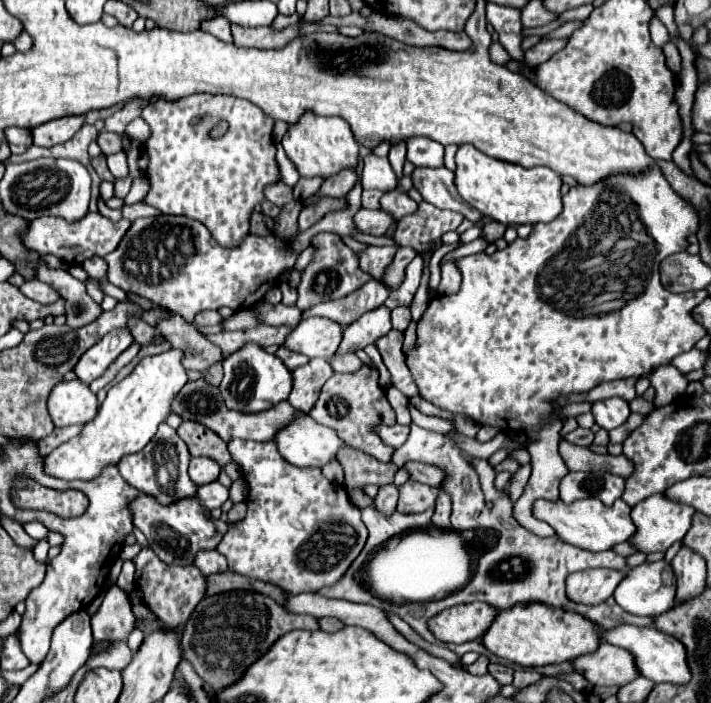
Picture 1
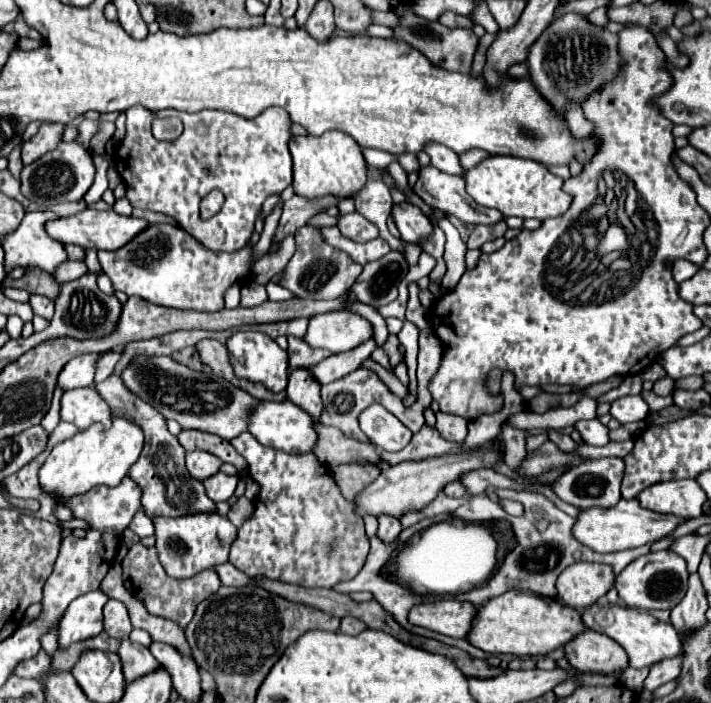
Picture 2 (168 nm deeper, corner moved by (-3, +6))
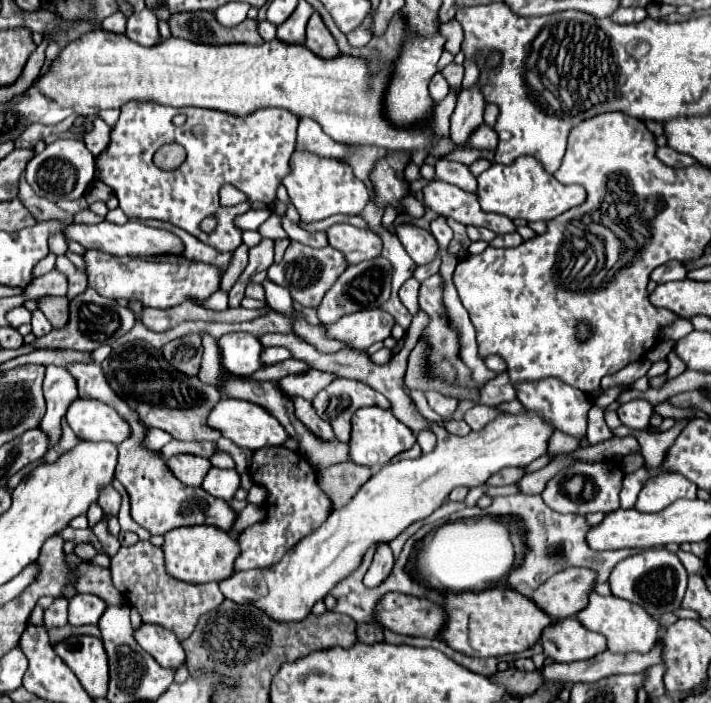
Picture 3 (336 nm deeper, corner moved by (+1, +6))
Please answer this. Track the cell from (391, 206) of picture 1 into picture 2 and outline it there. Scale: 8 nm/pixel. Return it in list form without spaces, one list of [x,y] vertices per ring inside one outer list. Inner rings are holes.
[[[409,201],[393,205],[391,217],[393,217],[403,241],[417,243],[417,241],[425,239],[433,231],[433,227],[431,227],[429,219],[425,217],[425,213],[417,205],[413,205]]]

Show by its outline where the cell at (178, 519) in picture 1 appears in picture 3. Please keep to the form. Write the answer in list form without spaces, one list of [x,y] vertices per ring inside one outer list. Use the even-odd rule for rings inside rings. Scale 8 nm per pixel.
[[[197,525],[189,529],[173,529],[165,535],[165,567],[167,573],[173,577],[201,585],[201,583],[219,583],[229,579],[235,573],[235,559],[239,557],[241,549],[235,537],[229,537],[229,533],[221,533],[221,529],[213,529],[209,525]]]

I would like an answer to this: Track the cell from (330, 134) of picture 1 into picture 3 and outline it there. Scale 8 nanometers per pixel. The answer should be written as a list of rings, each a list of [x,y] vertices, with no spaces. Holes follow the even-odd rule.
[[[293,153],[291,171],[285,175],[283,185],[289,193],[291,203],[297,207],[301,221],[313,223],[331,215],[359,215],[371,201],[369,189],[359,181],[351,167],[339,159],[313,157],[311,153]]]

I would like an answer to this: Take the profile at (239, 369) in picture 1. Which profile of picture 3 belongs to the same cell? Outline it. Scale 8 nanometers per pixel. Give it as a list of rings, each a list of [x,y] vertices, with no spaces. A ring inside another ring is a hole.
[[[227,333],[217,341],[217,345],[223,365],[233,375],[251,375],[263,367],[259,361],[263,347],[259,339],[249,333]]]

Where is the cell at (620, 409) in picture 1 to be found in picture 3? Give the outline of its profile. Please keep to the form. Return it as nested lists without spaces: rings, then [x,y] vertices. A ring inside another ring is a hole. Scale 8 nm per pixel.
[[[629,401],[617,409],[619,419],[633,429],[649,429],[649,419],[655,413],[653,405],[649,401]]]

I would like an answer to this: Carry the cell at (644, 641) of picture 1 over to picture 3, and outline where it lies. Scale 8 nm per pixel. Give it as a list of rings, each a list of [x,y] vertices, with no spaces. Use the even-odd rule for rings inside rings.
[[[595,591],[589,593],[589,603],[585,609],[577,613],[577,619],[591,631],[603,633],[607,639],[607,651],[611,653],[629,653],[629,651],[639,651],[647,653],[653,649],[653,645],[659,639],[659,623],[639,605],[633,605],[625,599],[617,599],[613,595],[601,597]]]

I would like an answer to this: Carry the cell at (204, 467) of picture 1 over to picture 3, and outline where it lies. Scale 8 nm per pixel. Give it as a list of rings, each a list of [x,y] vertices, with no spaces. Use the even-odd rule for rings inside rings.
[[[173,455],[169,461],[169,471],[187,487],[199,487],[209,471],[209,459],[201,459],[197,455]]]

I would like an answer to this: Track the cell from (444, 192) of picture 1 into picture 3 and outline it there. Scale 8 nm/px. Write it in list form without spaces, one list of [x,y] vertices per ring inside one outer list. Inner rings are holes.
[[[431,181],[425,189],[425,205],[433,209],[437,215],[451,217],[463,225],[475,225],[501,233],[515,233],[515,225],[511,219],[501,217],[497,213],[485,213],[479,207],[477,195],[463,191],[455,185],[449,185],[445,181]]]

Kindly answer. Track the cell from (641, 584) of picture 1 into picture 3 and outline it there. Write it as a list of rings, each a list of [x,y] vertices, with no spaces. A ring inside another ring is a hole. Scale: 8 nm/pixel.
[[[647,549],[615,565],[609,577],[609,585],[615,597],[641,605],[649,615],[659,617],[663,613],[671,613],[681,607],[687,589],[687,571],[675,553],[667,549]]]

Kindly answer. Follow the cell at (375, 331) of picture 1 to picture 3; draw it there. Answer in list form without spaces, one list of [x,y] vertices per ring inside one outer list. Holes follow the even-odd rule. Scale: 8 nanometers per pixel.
[[[311,369],[307,373],[297,373],[297,375],[287,375],[277,381],[277,387],[287,395],[287,397],[305,397],[307,401],[313,401],[313,397],[325,389],[331,381],[335,379],[333,373],[317,371]]]

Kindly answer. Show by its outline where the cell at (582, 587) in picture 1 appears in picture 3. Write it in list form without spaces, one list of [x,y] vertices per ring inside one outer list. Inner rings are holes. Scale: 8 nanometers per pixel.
[[[571,567],[549,577],[529,597],[541,611],[553,621],[571,617],[587,605],[589,591],[595,585],[595,573],[591,569]]]

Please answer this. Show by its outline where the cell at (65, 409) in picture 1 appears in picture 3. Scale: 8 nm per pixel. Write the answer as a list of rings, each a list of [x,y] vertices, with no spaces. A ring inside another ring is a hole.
[[[77,399],[69,411],[67,421],[83,441],[109,441],[119,445],[129,439],[129,423],[109,405],[95,399]]]

